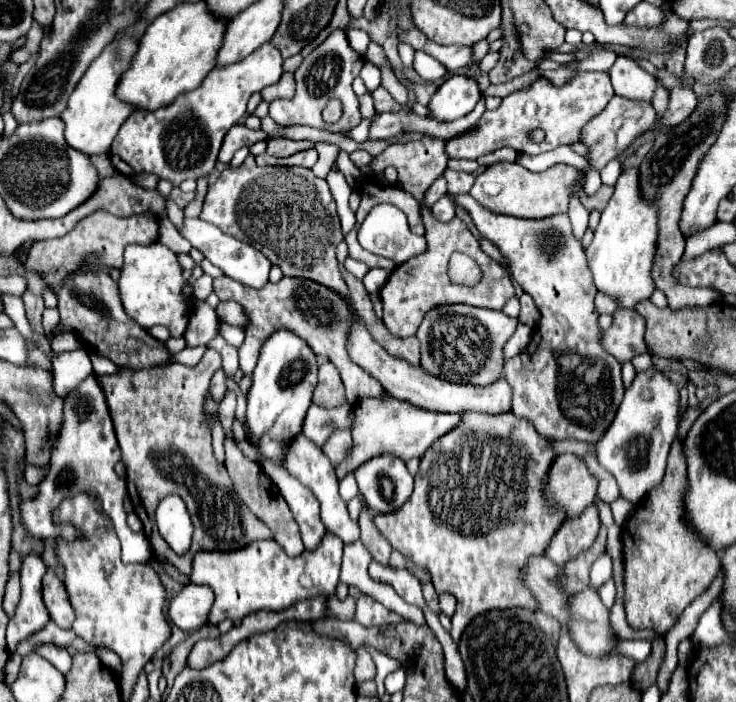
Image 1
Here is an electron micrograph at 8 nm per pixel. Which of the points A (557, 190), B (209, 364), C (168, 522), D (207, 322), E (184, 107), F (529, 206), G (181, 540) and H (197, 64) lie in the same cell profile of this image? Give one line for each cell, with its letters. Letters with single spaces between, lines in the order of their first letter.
A F
B
C G
D
E
H

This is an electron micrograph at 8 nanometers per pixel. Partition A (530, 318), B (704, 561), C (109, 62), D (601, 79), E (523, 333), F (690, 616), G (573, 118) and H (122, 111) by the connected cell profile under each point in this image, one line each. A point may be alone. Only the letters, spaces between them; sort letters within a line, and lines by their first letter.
A
B
C H
D G
E
F

